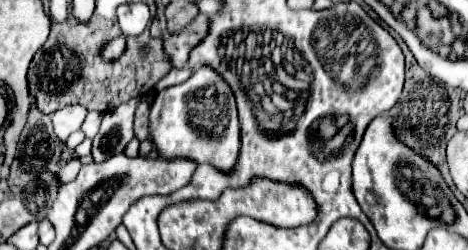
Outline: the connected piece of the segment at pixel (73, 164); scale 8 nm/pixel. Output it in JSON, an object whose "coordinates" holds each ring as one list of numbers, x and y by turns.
{"coordinates":[[75,157,75,159,71,159,71,161,69,161,65,167,61,167,61,169,55,173,55,177,57,177,59,185,65,185,65,183,73,181,73,179,77,177,79,169,81,169,81,163,79,163,79,159,77,159,77,157]]}

